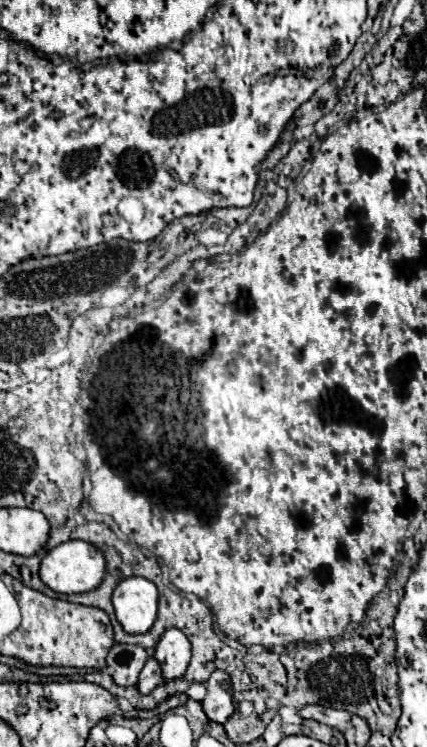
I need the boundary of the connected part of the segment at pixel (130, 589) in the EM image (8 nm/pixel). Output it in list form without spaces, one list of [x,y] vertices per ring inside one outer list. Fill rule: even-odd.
[[[131,576],[113,590],[113,608],[119,624],[129,634],[143,634],[157,618],[157,588],[153,582]]]

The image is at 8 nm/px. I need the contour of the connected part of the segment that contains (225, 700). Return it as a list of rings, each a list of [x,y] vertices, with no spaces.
[[[215,670],[209,680],[205,682],[207,686],[207,696],[201,702],[207,718],[211,722],[225,724],[227,718],[233,714],[233,700],[231,700],[231,690],[229,690],[229,676],[223,670]]]

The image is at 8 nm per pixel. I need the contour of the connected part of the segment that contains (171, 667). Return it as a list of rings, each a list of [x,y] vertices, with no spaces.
[[[177,628],[165,630],[155,646],[155,660],[161,664],[163,680],[169,682],[181,678],[187,670],[189,658],[191,658],[191,644],[187,636]]]

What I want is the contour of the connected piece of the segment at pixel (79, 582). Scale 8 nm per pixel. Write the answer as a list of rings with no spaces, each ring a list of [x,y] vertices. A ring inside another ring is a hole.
[[[69,540],[53,550],[49,550],[39,566],[39,578],[59,594],[77,594],[77,592],[89,592],[99,586],[101,578],[105,574],[105,558],[103,554],[89,542],[83,540]]]

